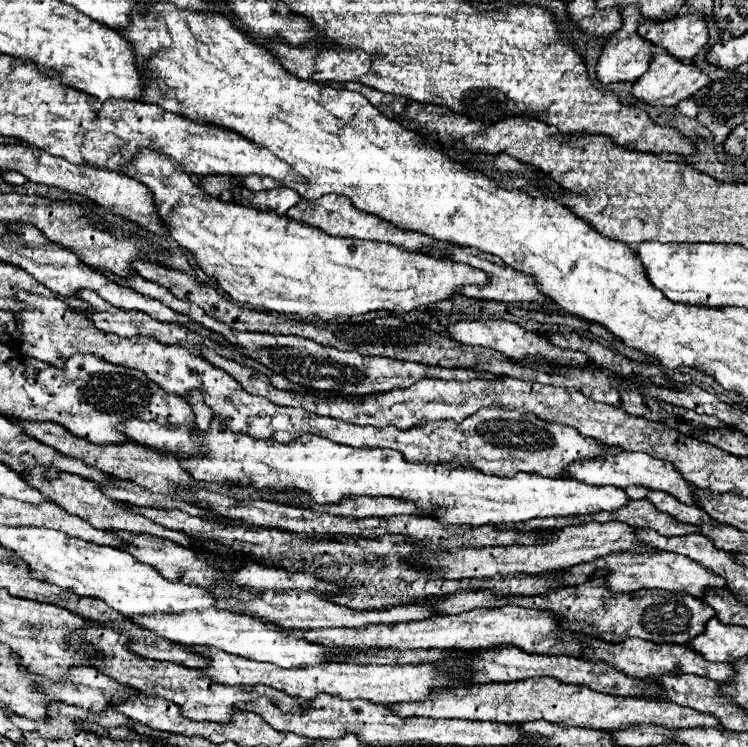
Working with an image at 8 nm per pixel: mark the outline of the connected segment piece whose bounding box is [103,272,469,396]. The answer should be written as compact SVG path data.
M103 272L103 274L111 282L133 288L135 292L149 296L153 300L159 300L165 306L169 306L171 310L189 316L193 322L201 324L203 328L221 334L229 344L241 346L245 356L257 360L259 364L267 366L275 374L281 374L281 376L289 378L291 382L307 386L311 390L327 390L327 392L335 392L341 396L363 396L363 394L373 394L373 392L383 392L383 390L393 390L393 388L407 388L413 382L417 382L417 378L451 378L451 380L459 380L459 382L469 380L467 368L455 370L455 368L437 368L437 366L423 366L423 364L419 366L415 362L397 362L397 360L389 360L389 358L369 358L369 356L361 356L359 352L343 352L337 348L321 346L321 344L317 344L309 338L301 338L301 336L273 336L273 334L265 334L265 332L239 332L239 330L229 328L225 322L205 314L205 310L201 306L175 298L167 288L163 288L157 282L143 280L137 274L127 276L127 278L119 278L109 272Z

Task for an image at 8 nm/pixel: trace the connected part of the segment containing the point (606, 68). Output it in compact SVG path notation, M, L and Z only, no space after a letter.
M635 4L623 8L621 12L621 28L607 40L607 44L603 46L601 50L601 56L597 60L597 68L595 68L595 74L597 74L597 80L607 86L607 84L613 84L613 82L635 82L641 74L647 72L649 68L649 60L651 60L651 50L653 50L653 44L649 44L647 40L641 40L639 34L637 34L637 26L641 22L641 14L639 14L639 8Z

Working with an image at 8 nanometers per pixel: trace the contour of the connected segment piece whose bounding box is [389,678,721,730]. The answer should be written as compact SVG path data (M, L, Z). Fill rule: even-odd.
M529 678L521 682L509 682L509 684L473 684L469 688L453 688L453 692L441 692L441 696L429 696L429 700L423 700L421 704L417 702L401 702L401 704L389 704L389 708L401 716L429 716L429 718L461 718L461 720L489 720L489 722L509 722L509 724L519 724L519 722L533 722L533 720L545 720L551 724L559 726L585 726L585 728L597 728L597 730L617 730L617 728L629 728L635 724L655 724L655 726L665 726L665 728L721 728L719 722L711 714L701 714L695 712L693 708L669 704L669 702L655 702L647 698L621 698L621 696L609 696L595 692L587 686L575 686L575 684L563 684L553 678Z

